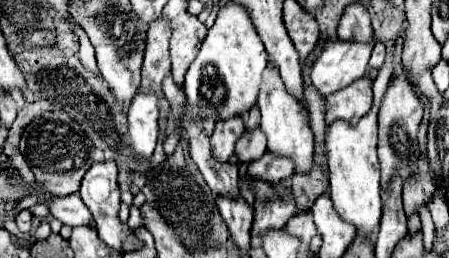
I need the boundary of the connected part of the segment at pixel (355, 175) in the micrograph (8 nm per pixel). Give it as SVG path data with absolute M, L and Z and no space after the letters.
M396 39L386 41L386 61L374 79L374 107L368 115L364 115L356 125L344 123L336 119L330 123L326 133L326 153L328 153L328 171L330 171L330 195L334 207L342 215L342 219L356 225L362 237L370 237L376 241L380 215L382 215L382 201L380 201L380 163L378 163L378 105L384 97L384 91L392 79L392 51Z

